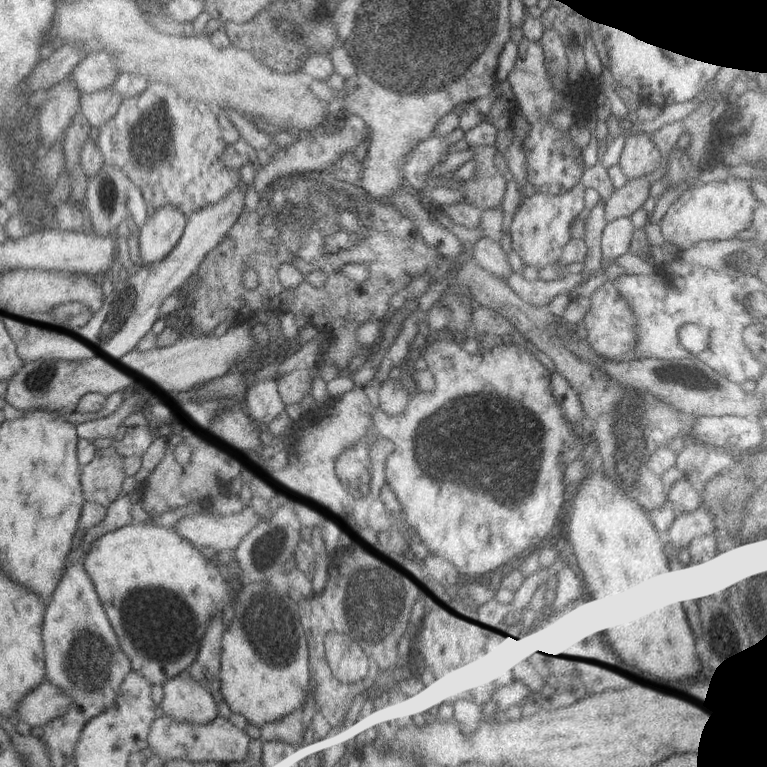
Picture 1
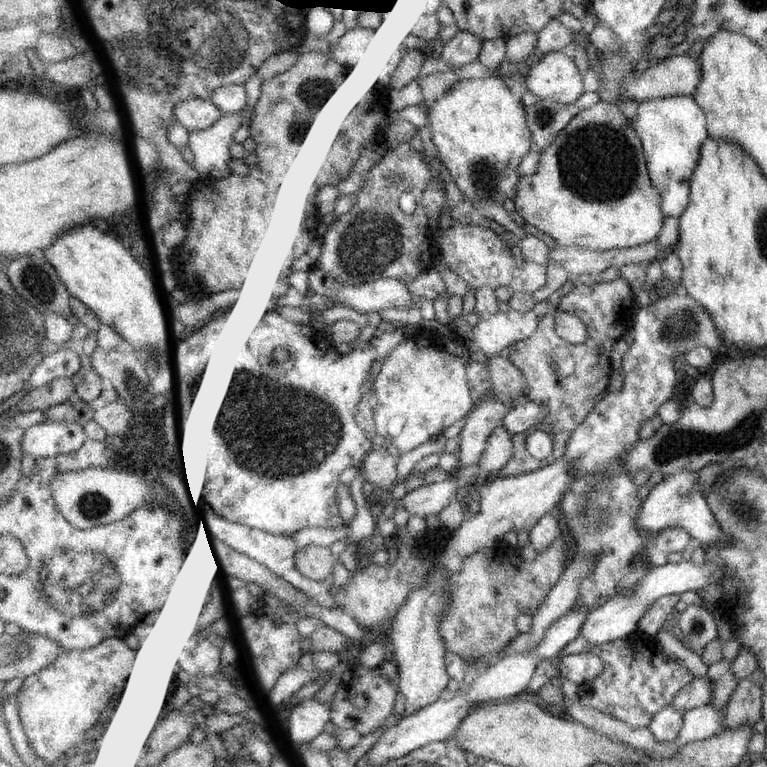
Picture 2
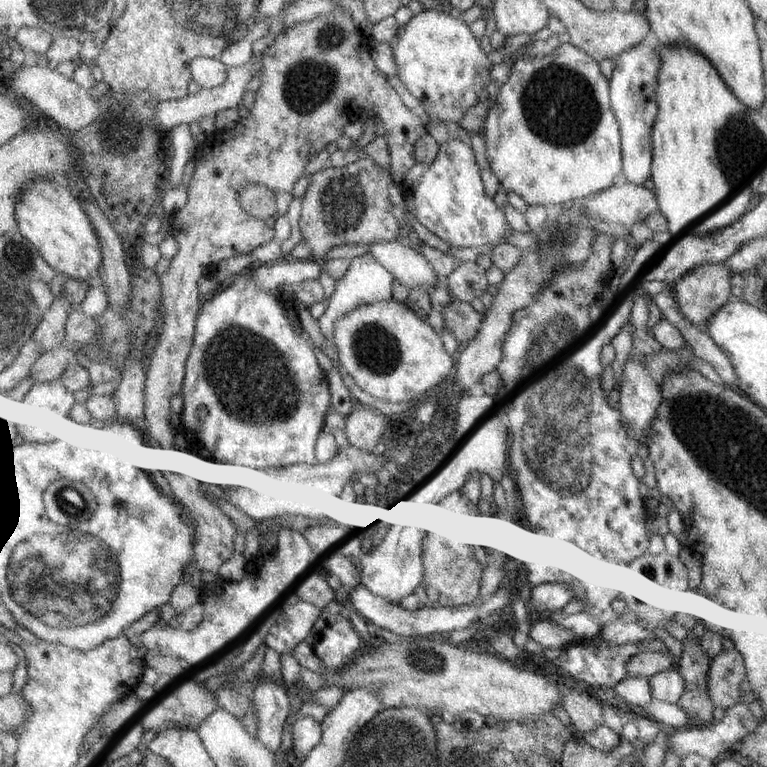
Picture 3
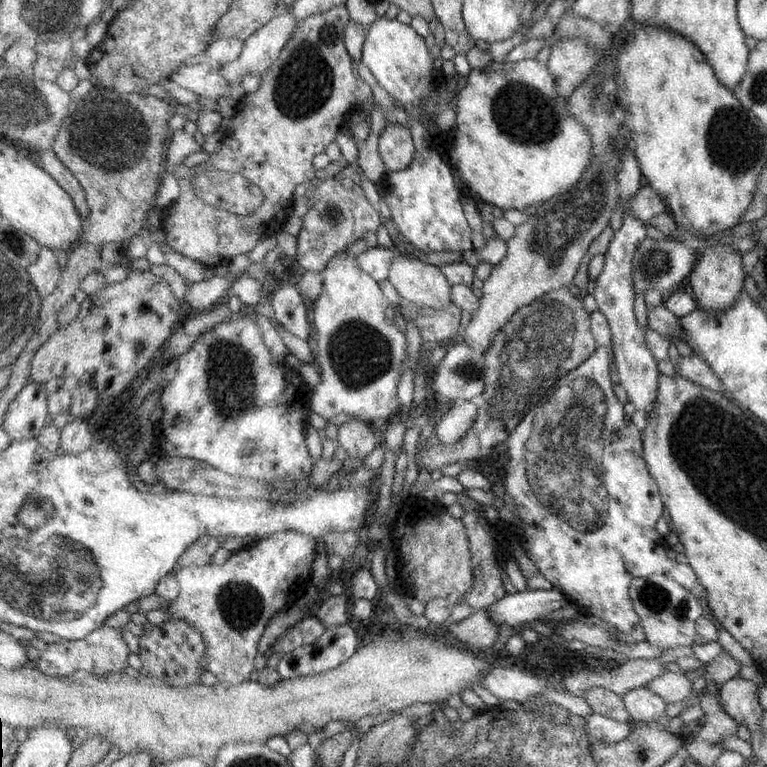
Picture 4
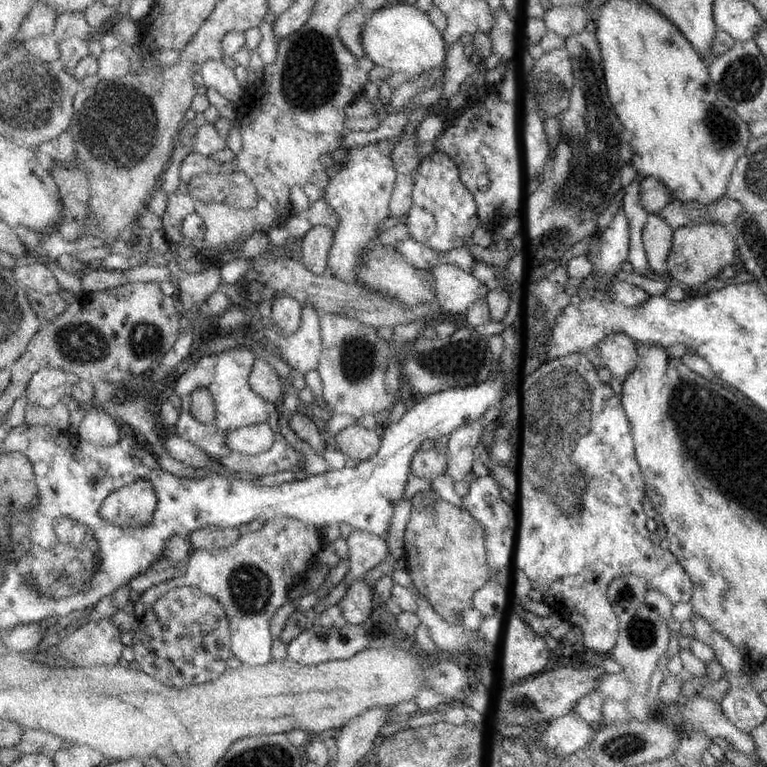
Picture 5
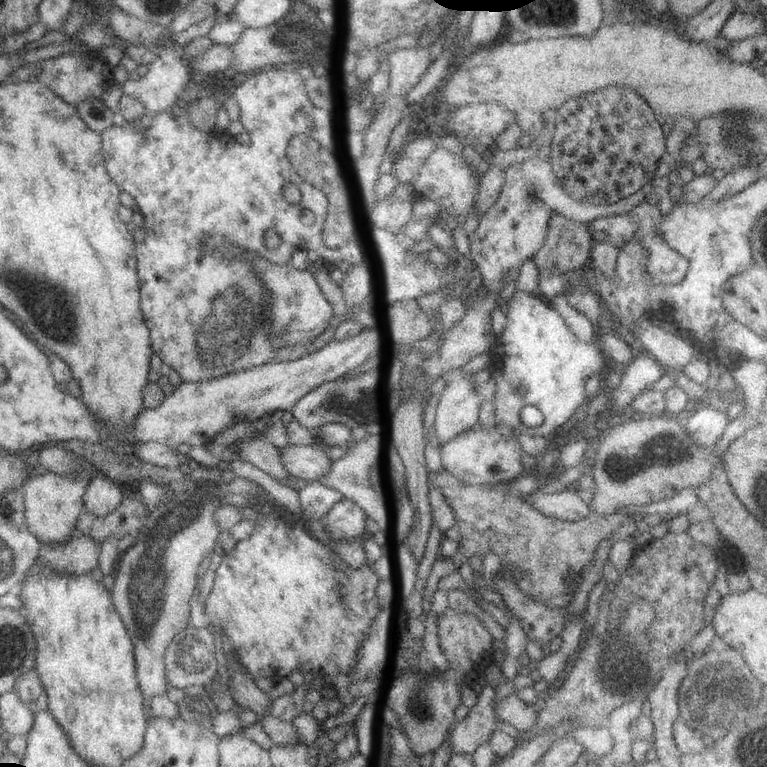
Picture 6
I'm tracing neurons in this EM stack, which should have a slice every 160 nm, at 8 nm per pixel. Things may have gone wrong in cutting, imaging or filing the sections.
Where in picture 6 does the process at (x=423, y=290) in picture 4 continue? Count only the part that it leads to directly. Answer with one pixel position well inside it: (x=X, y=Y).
(x=305, y=461)

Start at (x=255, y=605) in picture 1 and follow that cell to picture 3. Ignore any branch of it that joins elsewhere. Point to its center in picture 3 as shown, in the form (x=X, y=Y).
(x=439, y=62)

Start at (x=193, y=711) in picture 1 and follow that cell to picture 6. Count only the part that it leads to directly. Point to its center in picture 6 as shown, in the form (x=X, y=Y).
(x=242, y=766)

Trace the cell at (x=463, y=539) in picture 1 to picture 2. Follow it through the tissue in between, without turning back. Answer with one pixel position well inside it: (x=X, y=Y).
(x=275, y=403)

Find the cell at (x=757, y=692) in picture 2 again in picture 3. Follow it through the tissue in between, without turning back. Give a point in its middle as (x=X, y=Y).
(x=725, y=673)

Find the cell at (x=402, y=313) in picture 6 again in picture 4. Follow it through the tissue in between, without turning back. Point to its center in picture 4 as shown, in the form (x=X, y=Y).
(x=358, y=440)

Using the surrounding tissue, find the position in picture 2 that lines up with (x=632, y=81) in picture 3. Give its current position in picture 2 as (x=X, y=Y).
(x=661, y=140)

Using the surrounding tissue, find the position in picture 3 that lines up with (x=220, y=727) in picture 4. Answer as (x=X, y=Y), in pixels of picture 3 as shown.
(x=212, y=707)

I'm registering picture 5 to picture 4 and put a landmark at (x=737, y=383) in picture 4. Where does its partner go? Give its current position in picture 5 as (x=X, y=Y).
(x=726, y=373)

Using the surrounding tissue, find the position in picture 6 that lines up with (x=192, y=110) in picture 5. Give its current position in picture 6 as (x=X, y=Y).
(x=547, y=672)

